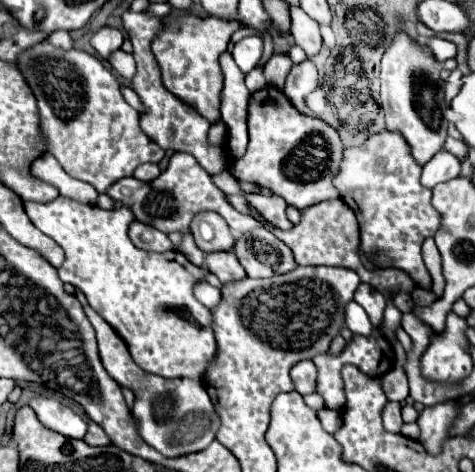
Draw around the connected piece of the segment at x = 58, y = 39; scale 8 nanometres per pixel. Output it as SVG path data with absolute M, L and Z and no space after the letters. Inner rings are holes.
M56 30L56 32L52 32L52 34L46 38L46 42L48 42L48 44L54 44L56 48L62 48L62 50L74 48L74 42L72 42L72 38L70 38L70 34L68 34L66 30Z

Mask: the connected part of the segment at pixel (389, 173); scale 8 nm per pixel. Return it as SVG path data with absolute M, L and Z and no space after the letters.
M382 130L382 132L370 134L368 140L360 148L348 148L344 152L344 162L342 162L338 176L334 178L334 186L340 190L342 200L356 214L356 220L360 224L360 248L364 250L364 254L368 258L372 258L376 254L378 266L402 268L404 272L410 272L410 276L414 276L418 286L430 288L432 278L422 262L420 246L422 246L424 238L434 236L438 232L442 214L432 206L432 190L420 184L420 172L422 172L422 166L414 160L404 136L400 132Z

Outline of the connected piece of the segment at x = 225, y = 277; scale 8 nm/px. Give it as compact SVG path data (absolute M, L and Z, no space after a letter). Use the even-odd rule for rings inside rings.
M214 252L206 256L206 266L210 268L212 274L218 276L218 280L222 284L230 284L230 282L238 282L244 280L248 274L244 272L240 260L234 256L234 252Z

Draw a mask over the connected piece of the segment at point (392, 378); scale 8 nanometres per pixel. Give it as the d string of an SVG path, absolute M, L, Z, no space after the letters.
M396 339L394 348L394 368L384 374L382 378L382 388L386 396L394 402L402 402L408 396L408 380L404 374L404 364L406 362L406 353L401 343Z

